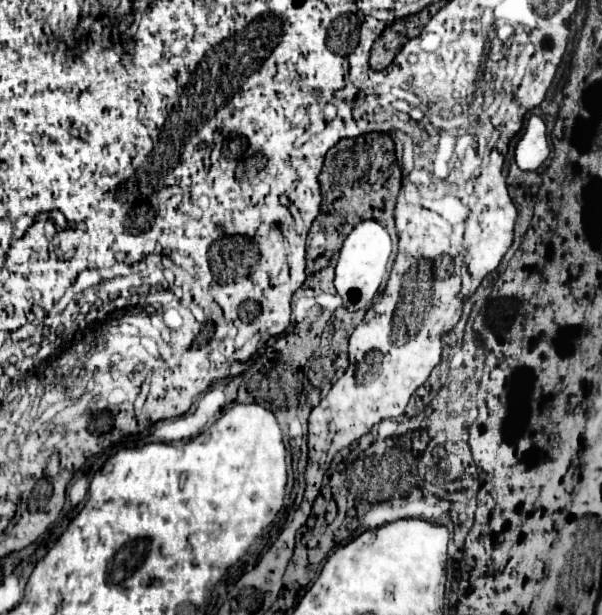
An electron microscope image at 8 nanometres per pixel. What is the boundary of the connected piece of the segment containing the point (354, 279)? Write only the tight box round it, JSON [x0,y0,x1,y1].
[335,220,391,312]

